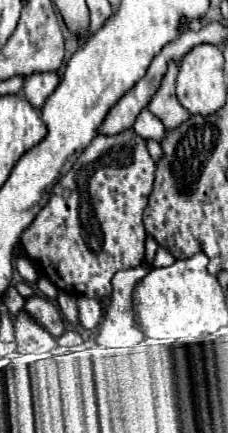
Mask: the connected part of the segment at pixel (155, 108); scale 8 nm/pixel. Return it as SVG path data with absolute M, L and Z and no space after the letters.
M170 60L168 70L166 70L166 74L162 78L162 84L160 84L158 92L152 96L150 104L148 104L148 110L156 118L160 118L160 122L166 128L178 128L190 116L190 112L178 102L178 98L174 94L176 74L178 74L178 64L174 60Z

